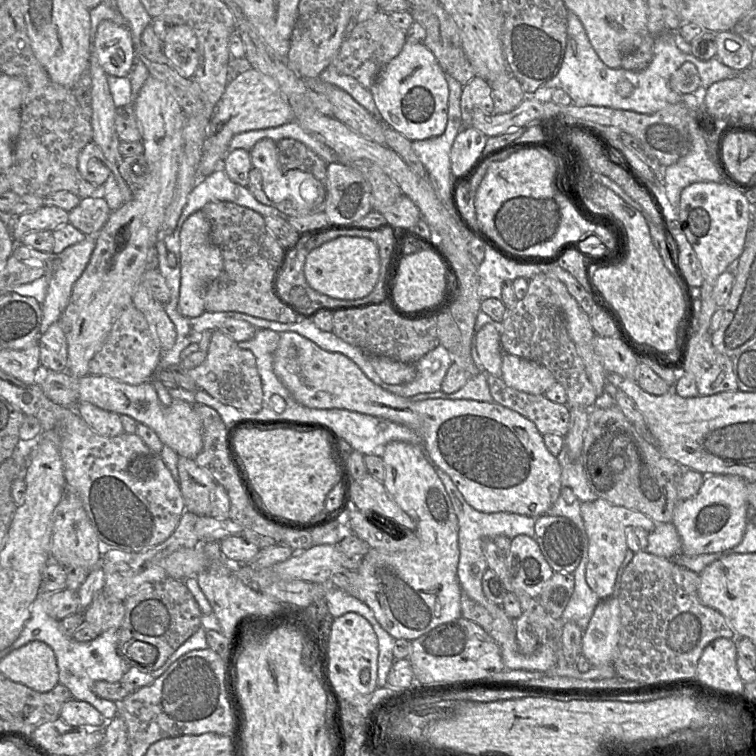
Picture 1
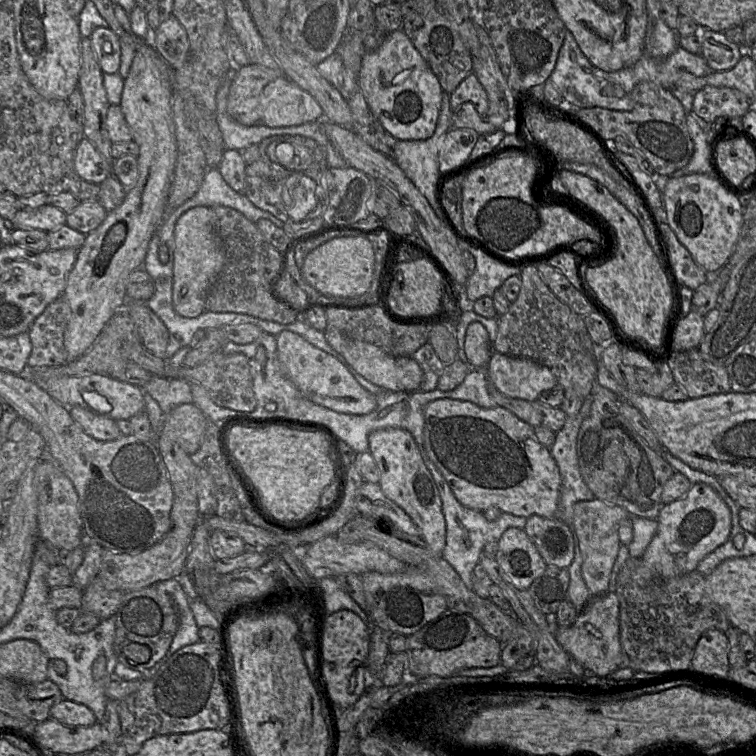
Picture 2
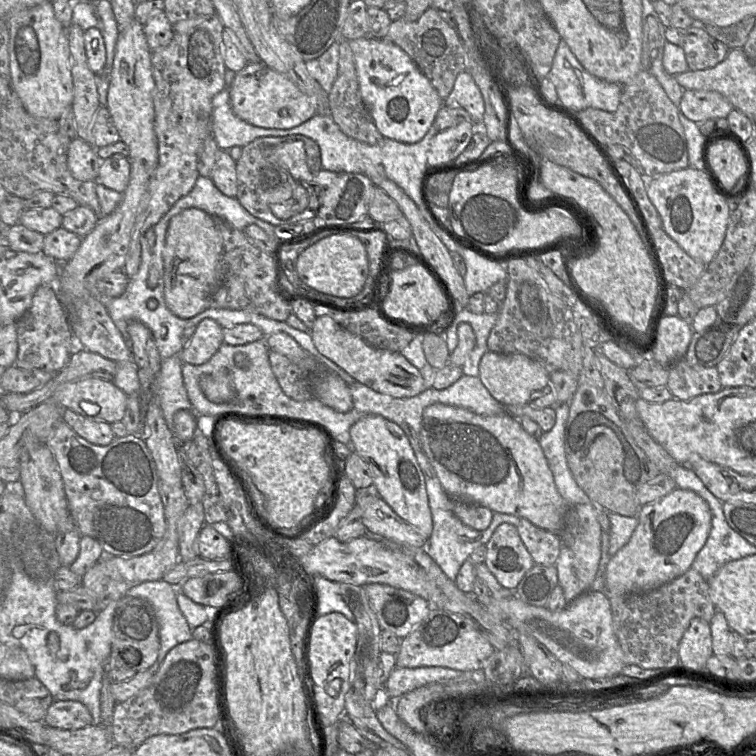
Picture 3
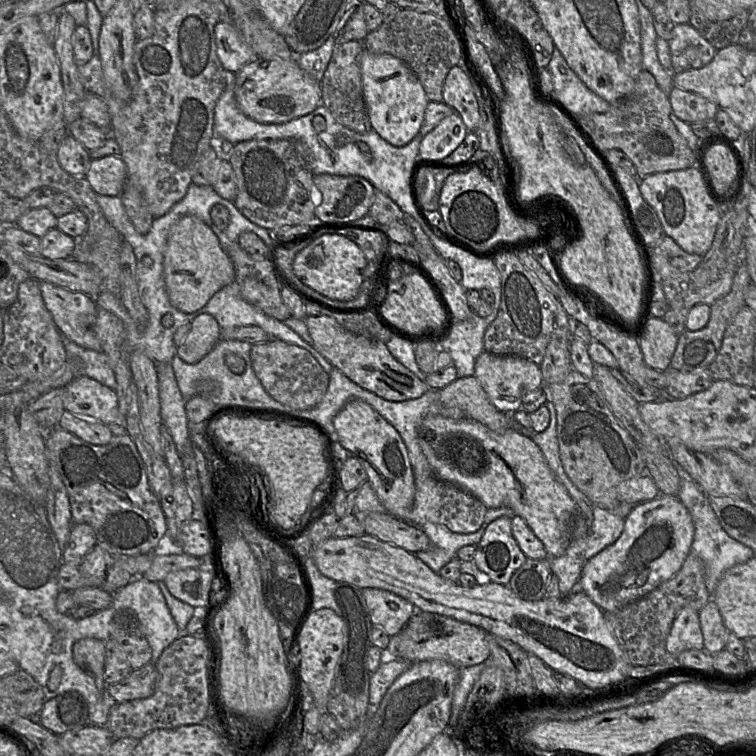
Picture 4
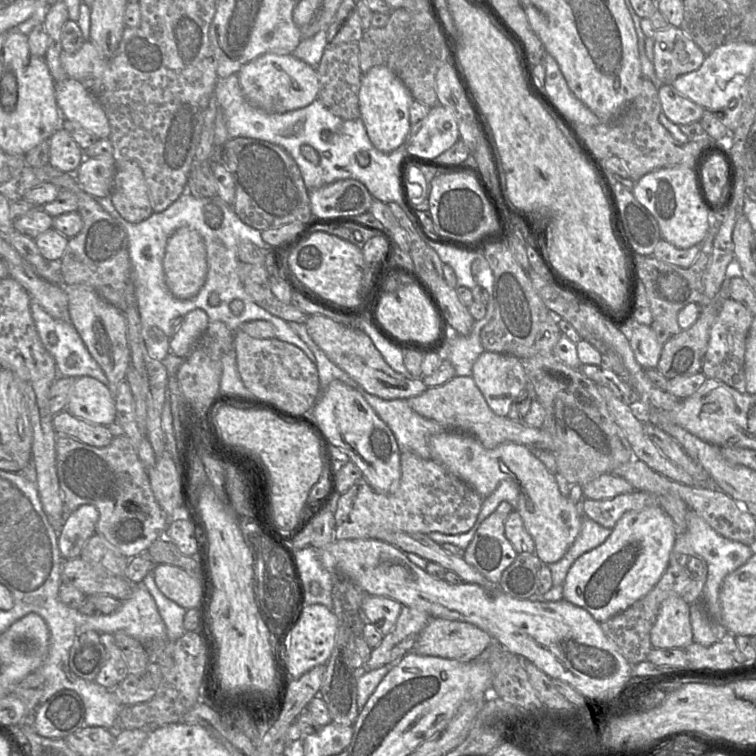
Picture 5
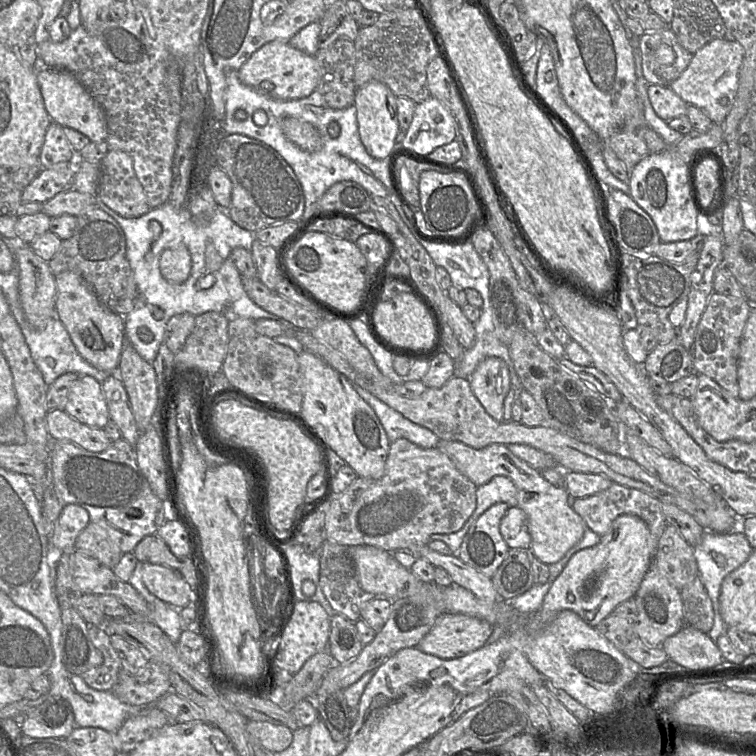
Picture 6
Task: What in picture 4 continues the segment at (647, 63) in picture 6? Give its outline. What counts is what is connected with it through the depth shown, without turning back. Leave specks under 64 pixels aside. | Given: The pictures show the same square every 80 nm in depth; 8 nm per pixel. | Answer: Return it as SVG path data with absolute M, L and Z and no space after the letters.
M677 24L668 40L672 73L699 69L709 64L718 50L710 44L692 25Z

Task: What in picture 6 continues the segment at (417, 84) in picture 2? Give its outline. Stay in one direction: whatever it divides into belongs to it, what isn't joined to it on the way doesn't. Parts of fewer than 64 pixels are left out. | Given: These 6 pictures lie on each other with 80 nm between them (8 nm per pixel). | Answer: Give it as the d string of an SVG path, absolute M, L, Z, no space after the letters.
M370 81L357 88L353 105L357 111L359 136L369 155L376 159L384 159L401 148L397 144L399 132L397 96L386 84Z

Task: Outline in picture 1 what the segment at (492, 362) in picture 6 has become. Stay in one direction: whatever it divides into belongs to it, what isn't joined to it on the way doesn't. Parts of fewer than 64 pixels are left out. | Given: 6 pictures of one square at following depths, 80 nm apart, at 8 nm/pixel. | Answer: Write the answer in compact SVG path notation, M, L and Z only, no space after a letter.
M510 354L502 357L501 379L511 388L534 395L544 395L557 382L543 365Z

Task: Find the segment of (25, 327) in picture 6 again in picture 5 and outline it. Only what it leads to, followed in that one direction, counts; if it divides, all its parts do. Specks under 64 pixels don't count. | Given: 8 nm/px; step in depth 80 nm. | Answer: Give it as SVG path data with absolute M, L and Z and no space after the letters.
M30 299L30 309L41 342L55 360L58 377L79 378L89 376L108 386L109 381L105 373L91 356L83 340L70 322L53 318L32 299Z

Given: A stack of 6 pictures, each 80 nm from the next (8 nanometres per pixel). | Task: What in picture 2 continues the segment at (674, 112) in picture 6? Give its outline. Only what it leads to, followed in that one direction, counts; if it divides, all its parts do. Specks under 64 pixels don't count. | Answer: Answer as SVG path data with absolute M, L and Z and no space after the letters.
M707 85L693 95L692 113L708 123L718 118L741 118L755 107L754 100L730 87Z

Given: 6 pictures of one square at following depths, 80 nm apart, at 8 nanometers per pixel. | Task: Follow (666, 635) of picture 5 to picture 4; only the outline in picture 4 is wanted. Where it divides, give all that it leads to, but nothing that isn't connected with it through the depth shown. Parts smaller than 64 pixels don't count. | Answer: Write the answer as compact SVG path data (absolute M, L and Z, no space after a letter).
M684 608L677 614L666 639L666 649L676 659L682 651L704 649L698 611Z

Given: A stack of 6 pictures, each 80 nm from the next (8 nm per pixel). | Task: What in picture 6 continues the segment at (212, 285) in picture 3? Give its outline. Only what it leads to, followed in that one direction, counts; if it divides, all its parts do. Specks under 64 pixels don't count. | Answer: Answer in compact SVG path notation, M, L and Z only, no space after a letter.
M184 244L165 249L159 260L163 277L173 283L182 284L191 272L192 260L189 250Z

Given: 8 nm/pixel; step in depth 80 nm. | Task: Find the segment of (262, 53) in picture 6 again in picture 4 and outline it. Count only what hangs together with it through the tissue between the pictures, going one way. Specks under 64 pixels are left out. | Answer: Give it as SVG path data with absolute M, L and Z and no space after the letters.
M255 58L236 75L235 99L239 109L252 120L264 124L283 124L313 112L324 104L320 83L296 61Z

